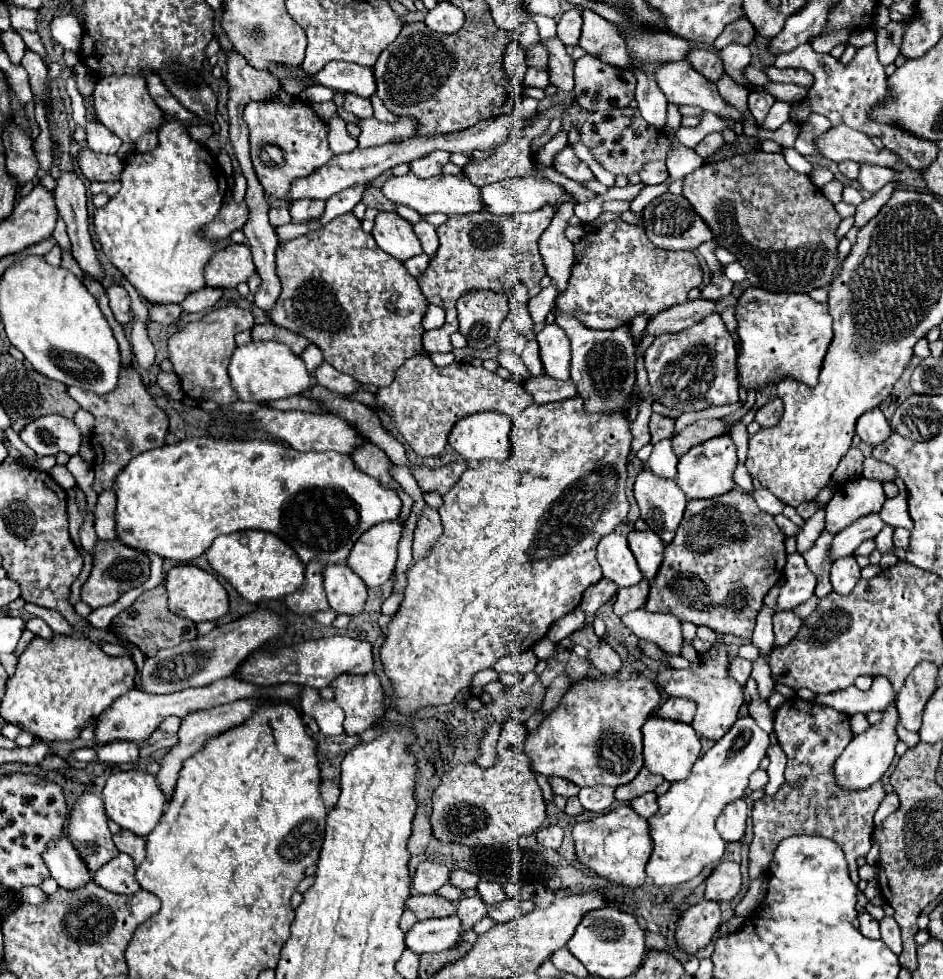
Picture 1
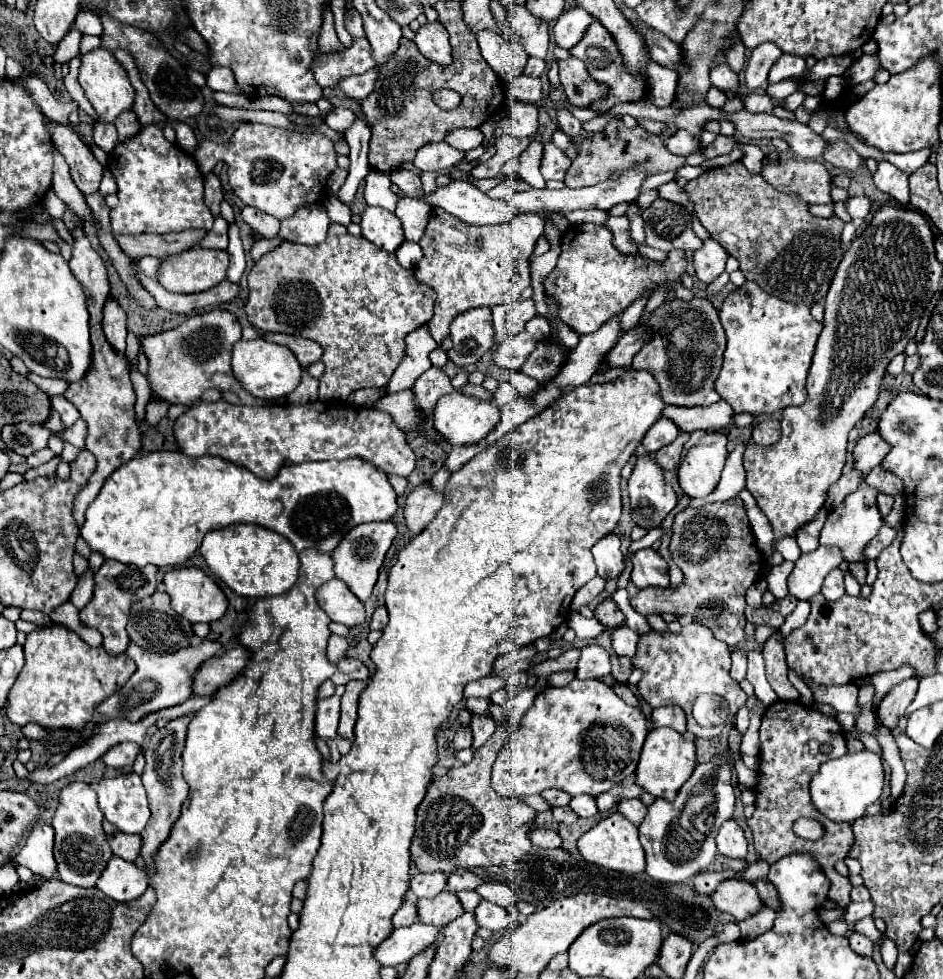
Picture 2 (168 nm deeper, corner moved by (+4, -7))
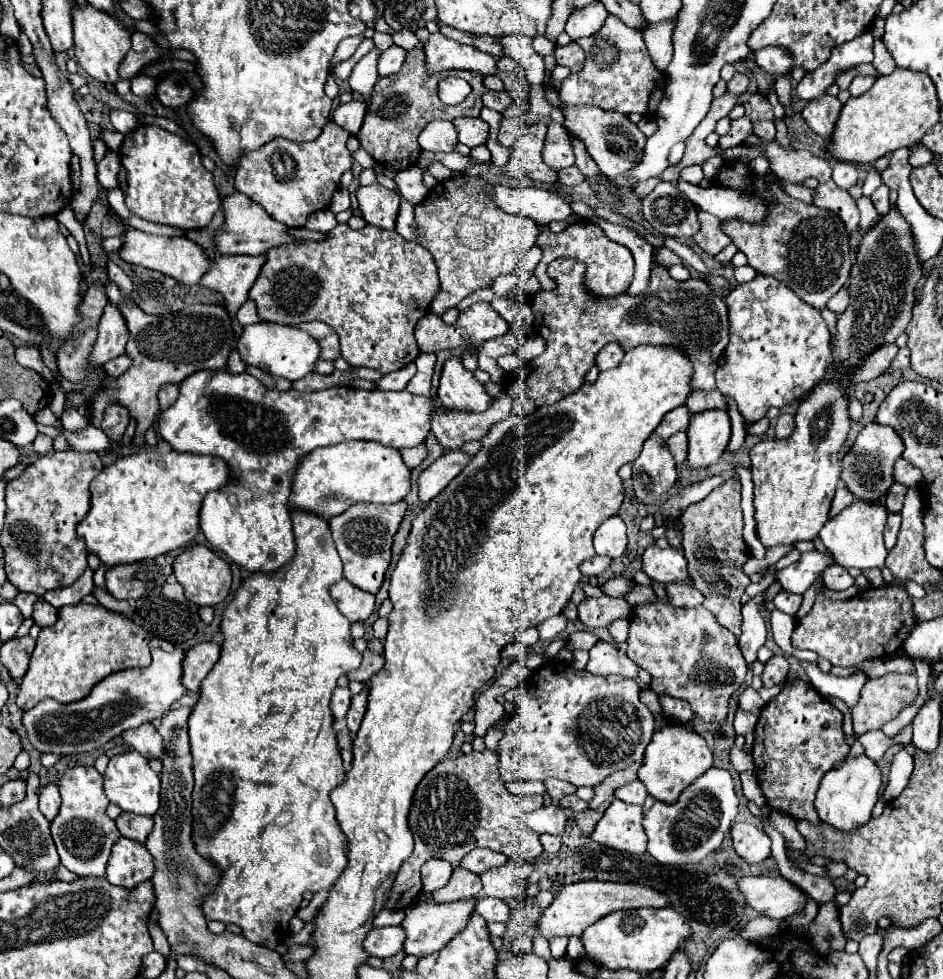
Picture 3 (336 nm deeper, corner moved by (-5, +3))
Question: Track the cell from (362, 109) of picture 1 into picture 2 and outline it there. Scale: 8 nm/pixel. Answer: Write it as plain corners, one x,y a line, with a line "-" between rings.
335,107
335,109
325,117
325,123
327,123
331,129
339,131
339,133
347,131
347,129
353,125
353,121
355,121
355,113
353,113
351,109
347,109
347,107

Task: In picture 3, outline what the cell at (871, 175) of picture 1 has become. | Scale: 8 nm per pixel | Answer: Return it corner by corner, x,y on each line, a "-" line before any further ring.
822,95
820,99
812,99
802,109
802,119
808,123
808,127
818,133
822,139
828,139
834,131
836,117
840,115
842,103
832,95

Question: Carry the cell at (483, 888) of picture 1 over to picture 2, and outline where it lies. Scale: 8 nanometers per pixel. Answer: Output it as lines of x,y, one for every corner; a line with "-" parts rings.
485,899
475,909
475,919
477,919
479,927
487,927
491,931
505,931
511,925
507,911
491,901
485,901

